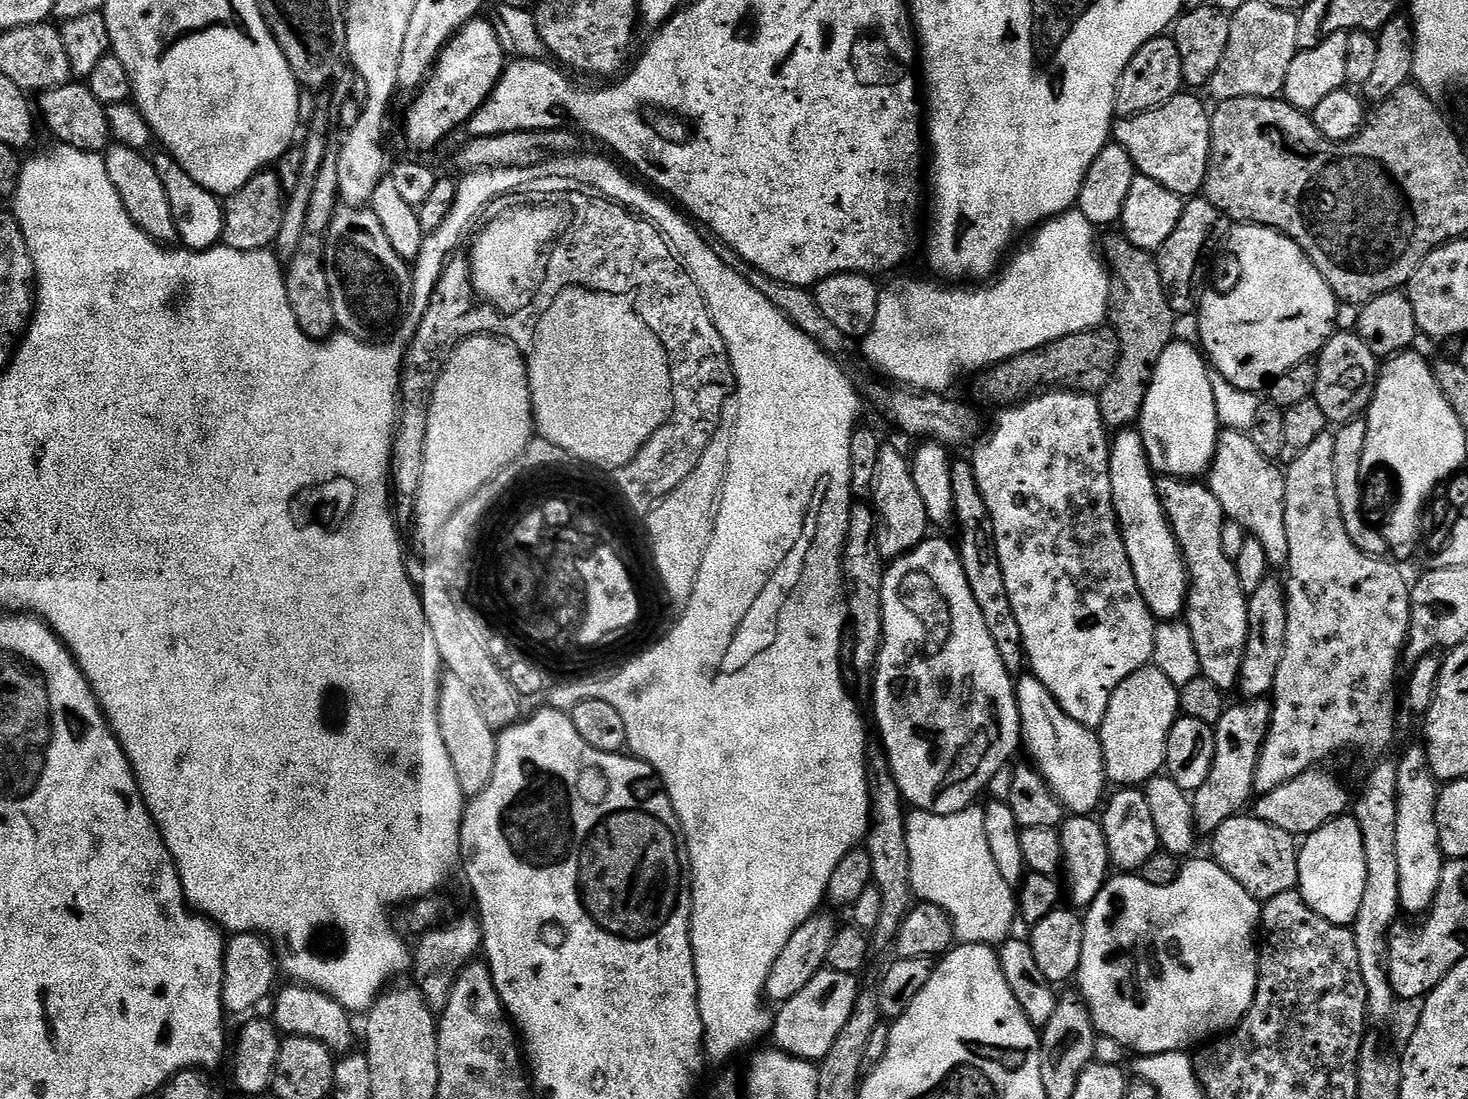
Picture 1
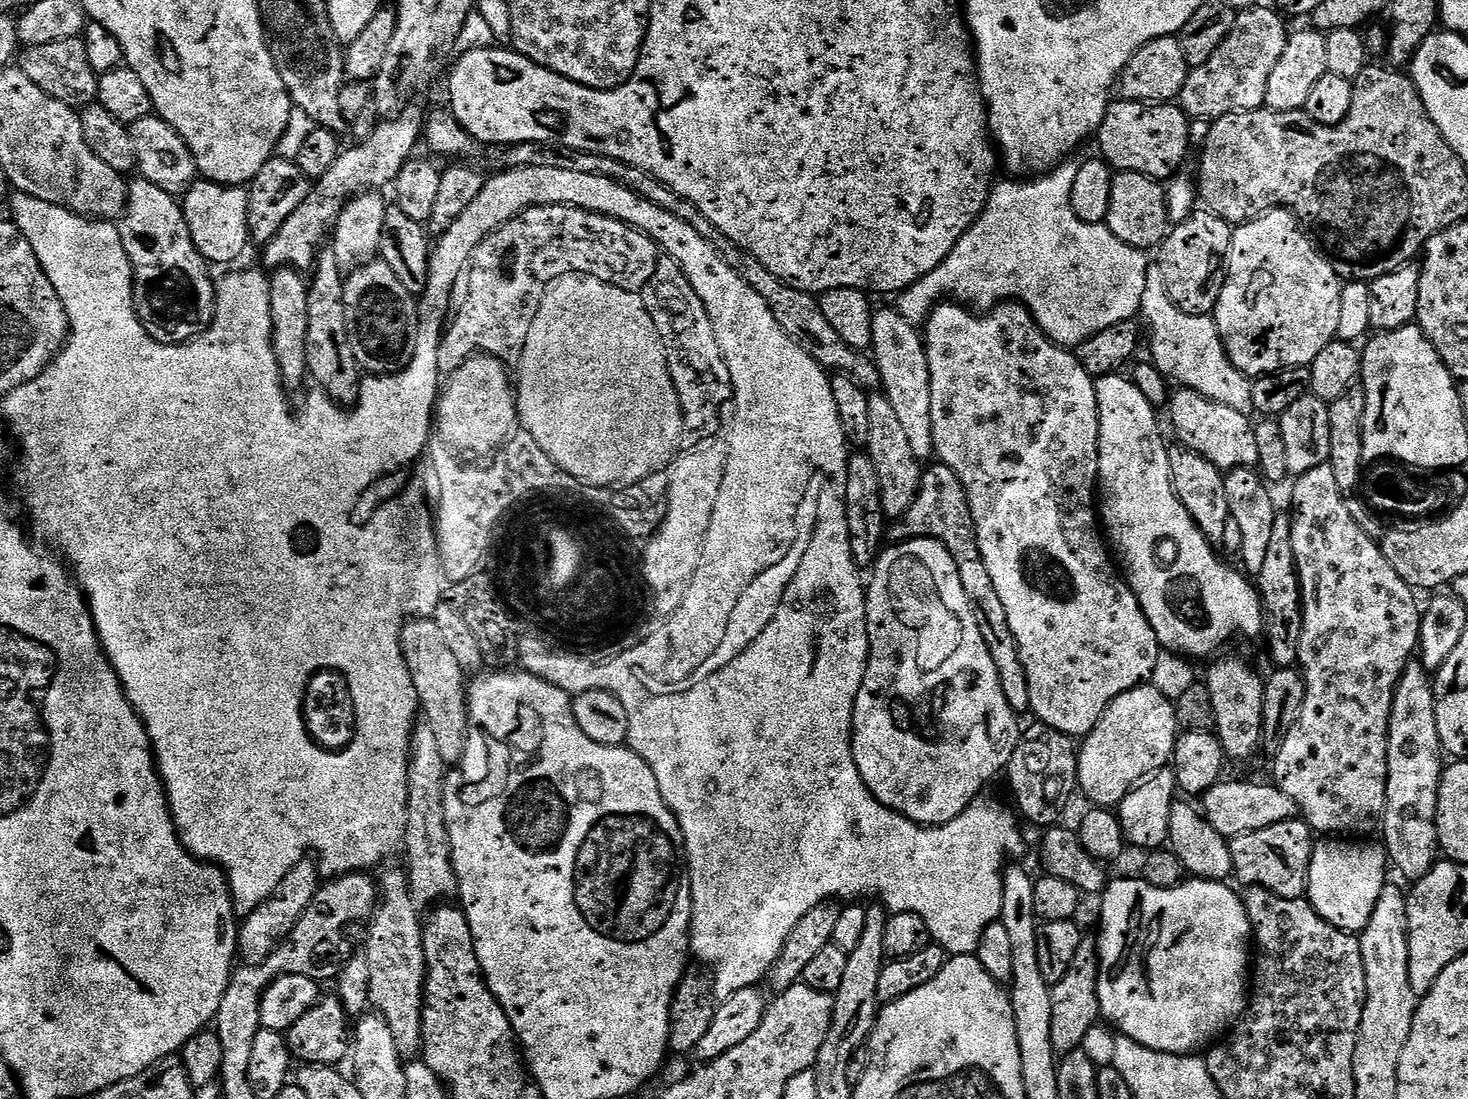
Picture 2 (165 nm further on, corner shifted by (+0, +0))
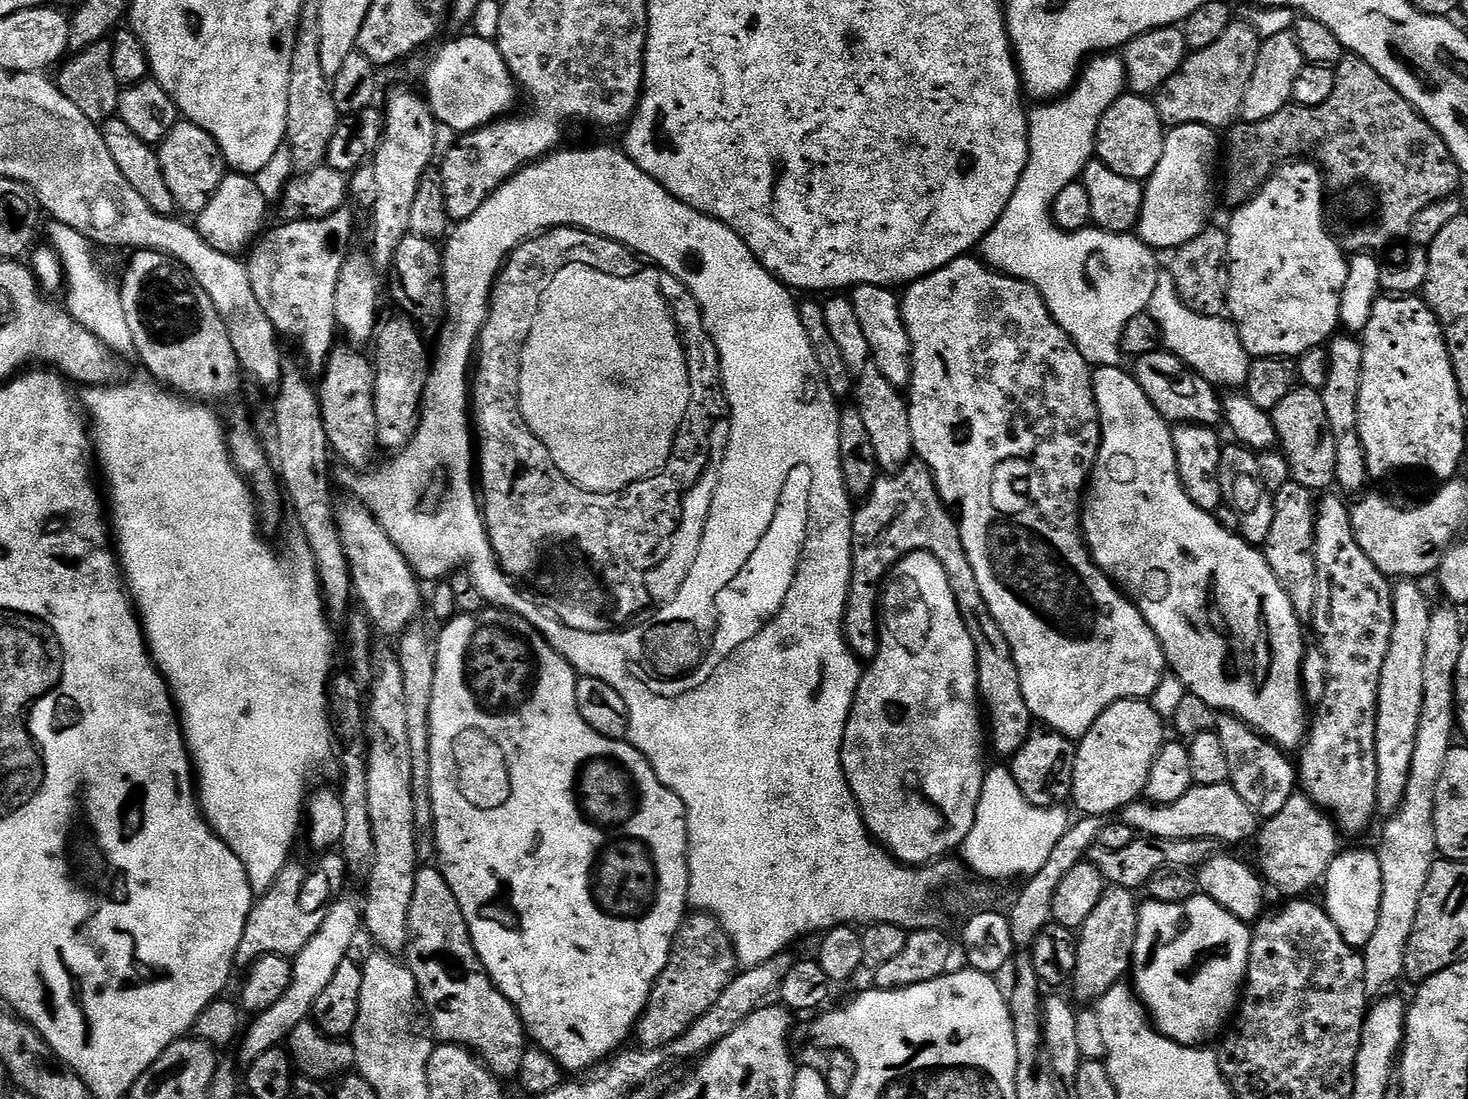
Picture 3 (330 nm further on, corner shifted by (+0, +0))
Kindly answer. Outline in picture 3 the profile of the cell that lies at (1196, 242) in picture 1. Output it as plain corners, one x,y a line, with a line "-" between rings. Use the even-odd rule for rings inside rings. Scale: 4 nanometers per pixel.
1205,227
1171,253
1170,269
1181,302
1194,314
1224,316
1228,306
1228,234
1223,227

